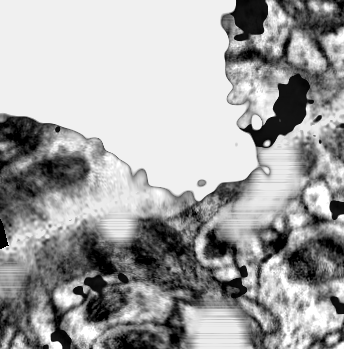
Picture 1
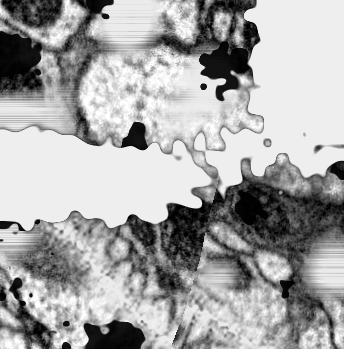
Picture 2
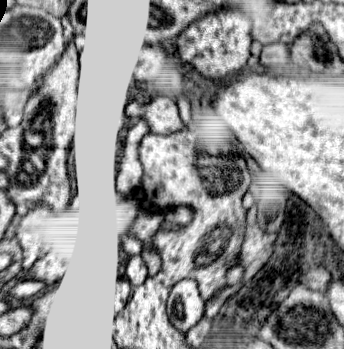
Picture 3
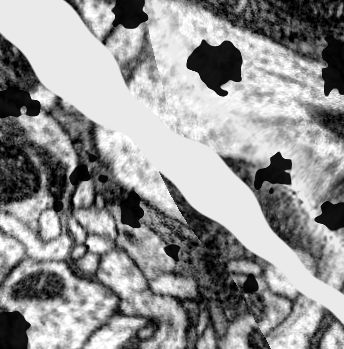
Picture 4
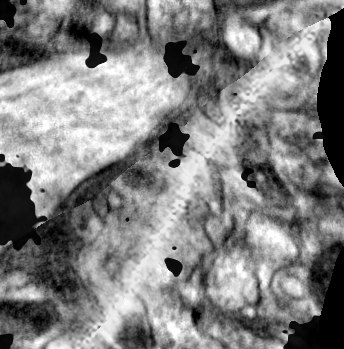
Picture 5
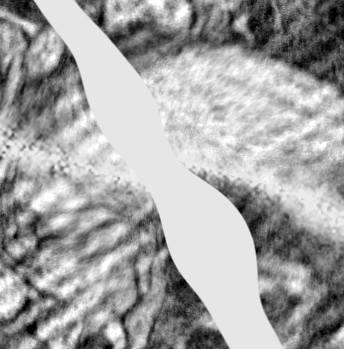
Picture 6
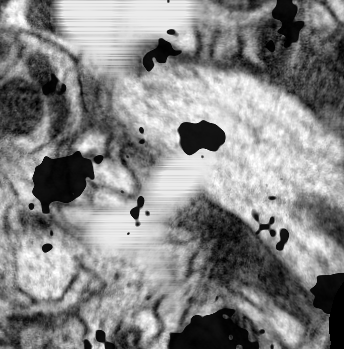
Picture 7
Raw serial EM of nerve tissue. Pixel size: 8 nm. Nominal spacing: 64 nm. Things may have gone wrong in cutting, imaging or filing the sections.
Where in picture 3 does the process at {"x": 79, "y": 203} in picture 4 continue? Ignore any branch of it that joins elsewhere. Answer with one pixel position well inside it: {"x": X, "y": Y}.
{"x": 164, "y": 116}

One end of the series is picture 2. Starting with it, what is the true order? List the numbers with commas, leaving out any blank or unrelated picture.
2, 1, 4, 7, 6, 5, 3

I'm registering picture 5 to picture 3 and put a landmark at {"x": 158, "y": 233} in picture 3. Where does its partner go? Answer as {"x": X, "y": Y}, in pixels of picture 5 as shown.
{"x": 182, "y": 246}

